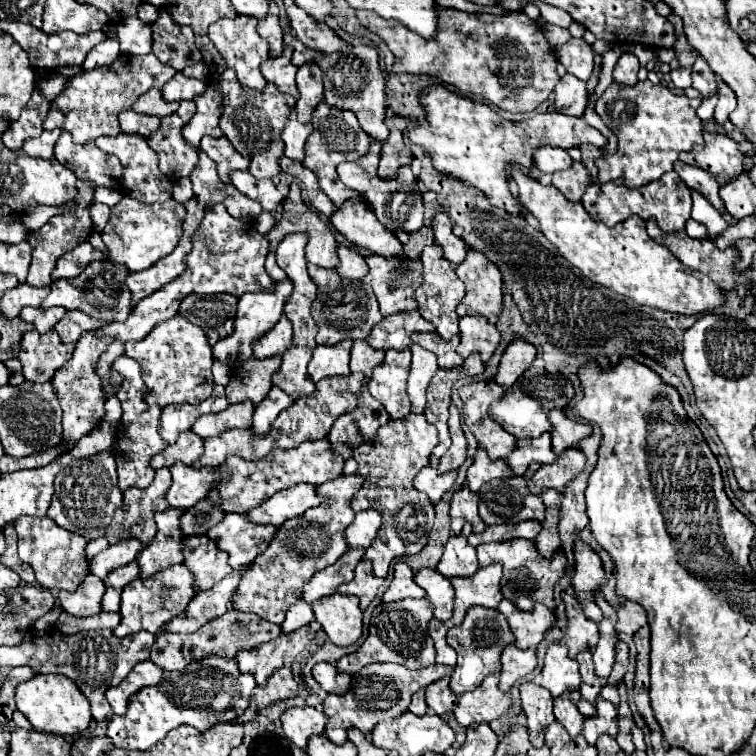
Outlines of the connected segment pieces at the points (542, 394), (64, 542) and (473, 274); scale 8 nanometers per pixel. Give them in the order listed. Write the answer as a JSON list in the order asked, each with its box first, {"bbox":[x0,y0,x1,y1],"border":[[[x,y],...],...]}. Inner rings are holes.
[{"bbox":[490,368,574,440],"border":[[[528,368],[520,380],[510,386],[504,394],[504,398],[496,400],[492,406],[490,406],[490,414],[492,418],[502,424],[510,434],[514,434],[518,440],[522,438],[536,438],[544,432],[550,432],[552,424],[548,420],[548,414],[550,410],[554,408],[562,408],[566,406],[570,400],[574,398],[574,390],[572,390],[572,382],[558,376],[558,374],[550,374],[542,368]]]},{"bbox":[14,518,88,592],"border":[[[18,518],[14,522],[18,532],[18,556],[22,562],[30,564],[36,580],[46,590],[68,590],[74,592],[76,586],[88,574],[88,558],[86,558],[86,540],[78,534],[72,534],[60,528],[50,518]]]},{"bbox":[456,250,502,320],"border":[[[470,250],[466,260],[456,266],[456,274],[466,286],[466,296],[464,300],[456,306],[458,316],[484,316],[488,320],[496,320],[502,312],[502,274],[496,270],[496,266],[480,252]]]}]

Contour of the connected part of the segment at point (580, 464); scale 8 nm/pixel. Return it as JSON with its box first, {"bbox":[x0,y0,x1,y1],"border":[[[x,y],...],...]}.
{"bbox":[528,448,586,494],"border":[[[570,448],[564,456],[556,458],[552,464],[540,466],[540,470],[528,480],[528,488],[532,494],[540,494],[546,488],[562,492],[564,486],[568,486],[568,482],[572,482],[572,478],[576,478],[576,474],[584,470],[584,466],[586,466],[584,452],[578,448]]]}

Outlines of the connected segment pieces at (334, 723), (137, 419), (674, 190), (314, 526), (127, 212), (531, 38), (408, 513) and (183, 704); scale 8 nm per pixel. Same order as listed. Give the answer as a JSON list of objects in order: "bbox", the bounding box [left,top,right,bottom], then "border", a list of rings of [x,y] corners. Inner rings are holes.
[{"bbox":[324,664,456,744],"border":[[[370,664],[362,668],[358,674],[352,676],[352,684],[346,694],[342,696],[328,694],[328,698],[324,700],[324,714],[328,716],[326,736],[334,744],[344,744],[348,740],[346,734],[350,728],[358,728],[362,734],[368,736],[378,722],[396,718],[404,710],[408,710],[410,698],[416,690],[444,676],[452,676],[454,668],[456,666],[446,666],[446,664],[432,664],[424,670],[408,670],[406,666],[400,666],[400,664]]]},{"bbox":[112,356,168,490],"border":[[[120,356],[114,362],[114,368],[116,368],[116,372],[120,372],[124,376],[124,384],[122,384],[122,388],[116,394],[118,400],[122,402],[122,410],[124,410],[122,428],[120,428],[120,432],[118,432],[118,436],[116,436],[114,444],[112,444],[112,454],[116,456],[116,462],[118,462],[118,488],[120,490],[126,490],[130,486],[146,488],[154,480],[154,470],[150,466],[152,456],[164,452],[166,446],[168,446],[168,442],[164,442],[164,438],[158,434],[160,406],[148,406],[142,400],[144,382],[142,382],[140,366],[138,366],[136,360]]]},{"bbox":[582,170,692,232],"border":[[[672,170],[668,174],[662,174],[656,182],[648,182],[636,190],[626,188],[622,184],[622,178],[600,184],[596,182],[594,186],[590,186],[584,196],[582,196],[582,204],[590,214],[596,214],[602,222],[606,222],[608,226],[614,226],[620,220],[626,220],[628,216],[636,214],[642,220],[648,218],[656,218],[658,226],[664,232],[676,232],[676,230],[684,230],[686,220],[690,218],[690,208],[692,208],[692,200],[690,200],[690,188],[682,182],[682,178]]]},{"bbox":[230,474,362,624],"border":[[[352,474],[316,486],[316,494],[326,496],[326,502],[310,508],[306,516],[292,518],[278,528],[270,546],[258,554],[252,566],[248,566],[248,570],[244,570],[240,576],[236,594],[230,598],[232,608],[254,612],[262,620],[282,624],[286,610],[302,598],[304,584],[308,584],[318,570],[334,564],[342,554],[346,554],[348,542],[344,542],[344,530],[352,524],[354,518],[350,498],[360,488],[360,484],[362,478]]]},{"bbox":[102,196,186,272],"border":[[[124,196],[110,214],[106,228],[102,230],[102,240],[108,248],[108,258],[116,264],[126,266],[130,272],[140,272],[150,268],[160,258],[168,256],[182,234],[182,222],[186,216],[186,208],[174,198],[156,204],[136,202],[130,196]]]},{"bbox":[356,4,558,112],"border":[[[436,4],[438,30],[430,40],[410,32],[400,22],[390,22],[368,10],[356,10],[362,26],[386,40],[394,52],[394,72],[430,74],[452,84],[462,94],[482,96],[508,112],[528,112],[550,98],[558,84],[556,56],[546,46],[544,32],[524,12],[504,12],[500,16],[488,12],[460,12]]]},{"bbox":[352,414,438,578],"border":[[[408,414],[408,418],[390,420],[368,442],[360,444],[354,450],[354,460],[358,462],[356,474],[360,474],[366,480],[364,486],[354,494],[352,508],[354,510],[374,508],[384,516],[384,528],[380,536],[374,540],[370,548],[366,548],[364,554],[364,560],[372,562],[374,574],[378,578],[386,578],[390,562],[410,554],[412,546],[414,554],[426,546],[428,532],[434,524],[434,506],[424,494],[416,492],[416,488],[412,486],[412,478],[428,464],[428,456],[436,444],[438,432],[424,418],[424,414]]]},{"bbox":[106,656,256,750],"border":[[[208,656],[192,662],[180,672],[166,672],[160,684],[148,686],[132,696],[128,712],[124,716],[112,716],[106,736],[120,748],[148,750],[160,742],[168,730],[180,724],[190,724],[204,732],[220,722],[236,720],[248,708],[254,688],[256,680],[248,674],[242,674],[236,666],[236,660]]]}]

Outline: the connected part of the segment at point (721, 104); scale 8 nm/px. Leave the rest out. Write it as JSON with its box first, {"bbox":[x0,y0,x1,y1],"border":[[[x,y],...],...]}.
{"bbox":[714,80,736,126],"border":[[[718,80],[718,92],[720,92],[720,100],[716,104],[716,110],[714,110],[714,118],[720,126],[724,126],[728,122],[728,114],[734,110],[734,102],[736,102],[736,96],[734,92],[722,82]]]}

